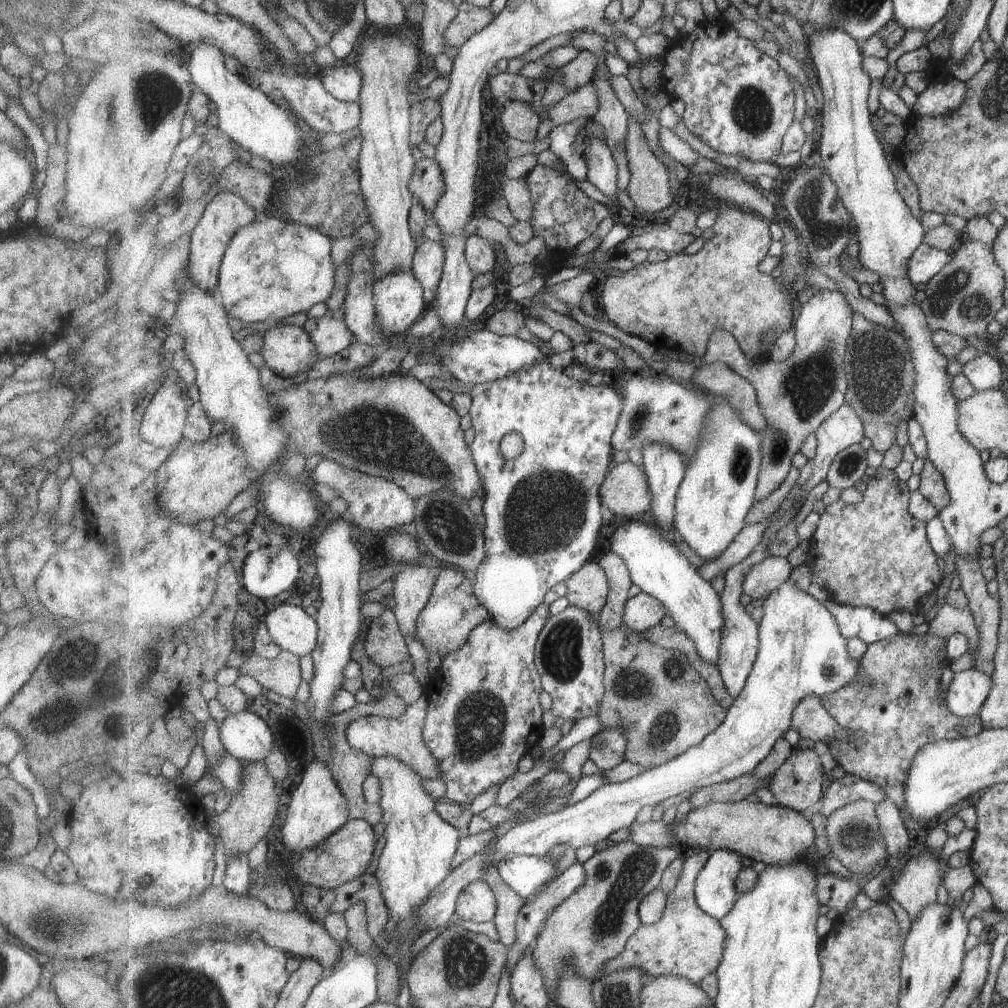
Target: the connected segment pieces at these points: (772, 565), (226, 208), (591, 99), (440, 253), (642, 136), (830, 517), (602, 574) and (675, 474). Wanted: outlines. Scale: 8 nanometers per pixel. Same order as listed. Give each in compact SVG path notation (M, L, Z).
M769 556L761 564L757 564L743 583L744 593L752 599L766 599L779 590L781 584L785 584L789 579L794 568L791 568L786 557Z
M223 192L210 199L204 215L192 232L191 256L187 272L197 286L211 292L215 290L220 280L220 268L224 262L226 250L229 248L229 242L241 228L253 224L257 218L256 209L237 194Z
M592 82L568 94L559 104L547 108L545 117L551 119L555 126L570 123L578 118L593 119L599 112L599 90Z
M423 240L419 243L412 266L413 274L425 288L425 300L435 302L445 264L445 246L442 241Z
M633 116L629 117L629 134L627 135L626 159L628 161L628 169L630 172L630 181L627 186L627 194L634 202L635 209L641 212L659 212L669 208L669 204L673 204L675 200L671 190L671 180L667 165L649 148L649 142L641 122Z
M881 467L870 477L860 502L847 504L839 499L827 506L809 540L804 561L808 563L809 581L827 588L833 602L842 605L873 609L883 616L898 610L921 613L922 600L936 592L944 580L944 574L937 564L939 555L928 539L927 523L909 512L911 495L909 486L895 471Z
M597 558L589 561L579 572L566 580L569 604L588 610L596 618L607 606L609 596L608 574Z
M659 442L649 444L642 453L645 476L653 494L650 514L659 527L673 528L677 514L677 494L685 480L688 459Z

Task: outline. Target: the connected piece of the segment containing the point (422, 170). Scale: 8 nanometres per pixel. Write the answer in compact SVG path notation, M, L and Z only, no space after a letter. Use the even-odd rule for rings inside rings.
M426 157L417 161L415 174L409 186L415 199L421 202L430 214L437 208L437 202L443 198L447 190L440 164L437 164L435 158Z

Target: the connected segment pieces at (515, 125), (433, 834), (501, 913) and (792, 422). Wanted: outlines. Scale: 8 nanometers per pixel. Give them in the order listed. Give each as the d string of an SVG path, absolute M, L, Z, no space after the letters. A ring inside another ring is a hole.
M511 101L504 106L501 124L507 136L523 142L534 142L537 140L541 117L539 118L534 106L521 101Z
M395 756L375 757L371 772L381 784L382 796L379 804L383 809L382 822L386 824L386 842L374 873L379 879L383 898L389 906L391 916L385 930L389 938L395 938L395 932L403 920L413 924L409 926L409 930L403 932L403 938L397 940L398 956L395 959L398 963L413 952L415 940L427 931L423 922L421 926L417 926L419 908L427 902L431 892L452 873L451 864L464 833L437 812L438 802L425 790L423 776L417 774L409 764L401 762Z
M497 864L491 866L481 880L487 882L497 895L498 910L492 921L499 936L498 941L505 944L507 950L510 950L516 940L519 911L526 905L526 900L503 880L496 866Z
M840 290L816 292L799 307L797 320L793 322L794 351L780 362L751 360L733 334L723 328L711 334L703 362L725 362L749 380L757 389L761 410L769 422L761 433L763 456L757 501L771 496L785 482L793 468L793 456L801 450L805 440L816 434L825 420L846 404L849 382L844 366L854 318L855 312Z

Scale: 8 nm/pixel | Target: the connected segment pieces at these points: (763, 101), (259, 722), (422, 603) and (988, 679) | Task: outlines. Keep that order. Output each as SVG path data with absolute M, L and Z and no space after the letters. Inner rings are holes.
M703 24L671 44L663 61L662 87L671 99L680 98L684 102L681 120L690 133L718 153L745 156L751 161L773 161L782 153L784 136L795 120L797 94L789 72L778 60L763 54L755 41L739 36L739 32L727 24Z
M241 711L220 724L221 740L229 754L246 762L263 762L275 750L275 736L262 714Z
M413 564L394 578L394 611L406 636L415 637L417 622L430 601L438 577L426 566Z
M966 669L955 674L947 691L948 707L960 717L977 715L993 690L993 677L977 669Z

